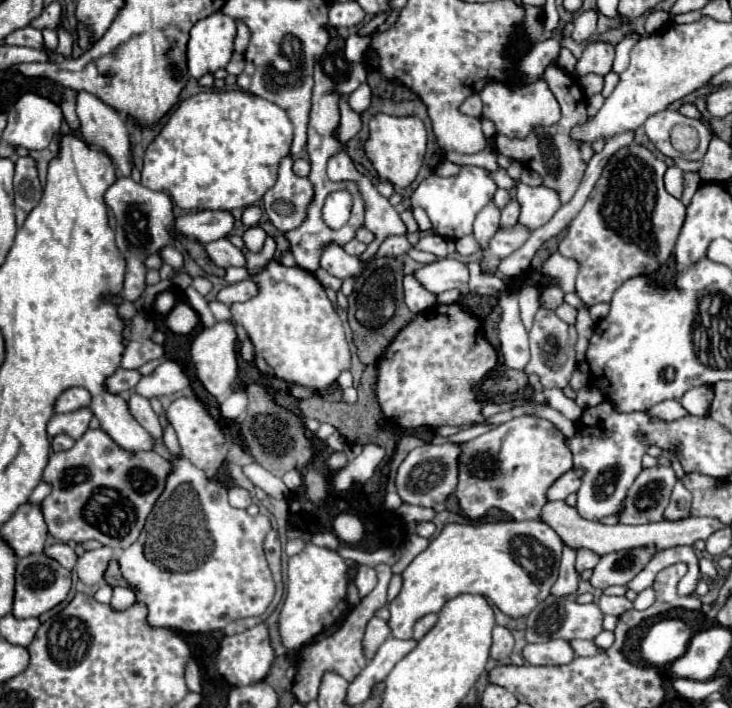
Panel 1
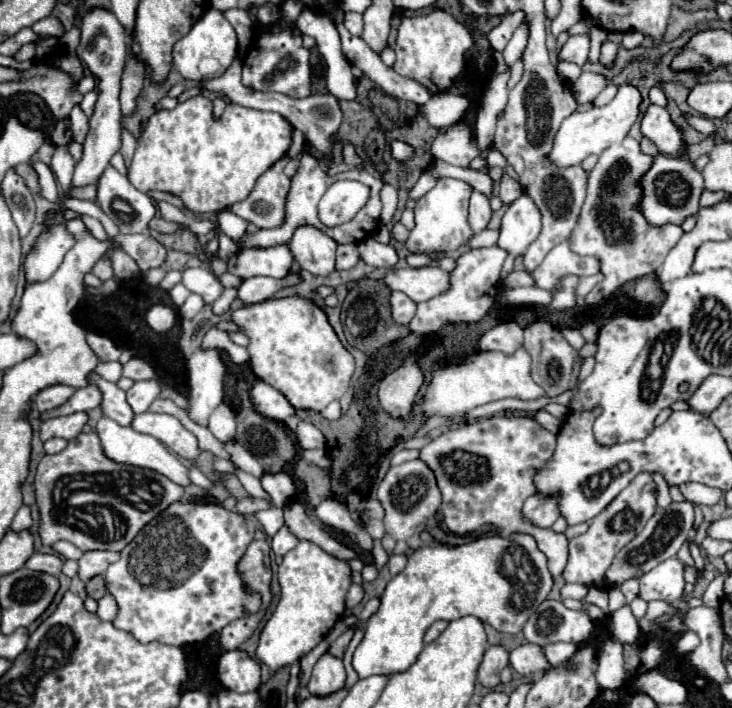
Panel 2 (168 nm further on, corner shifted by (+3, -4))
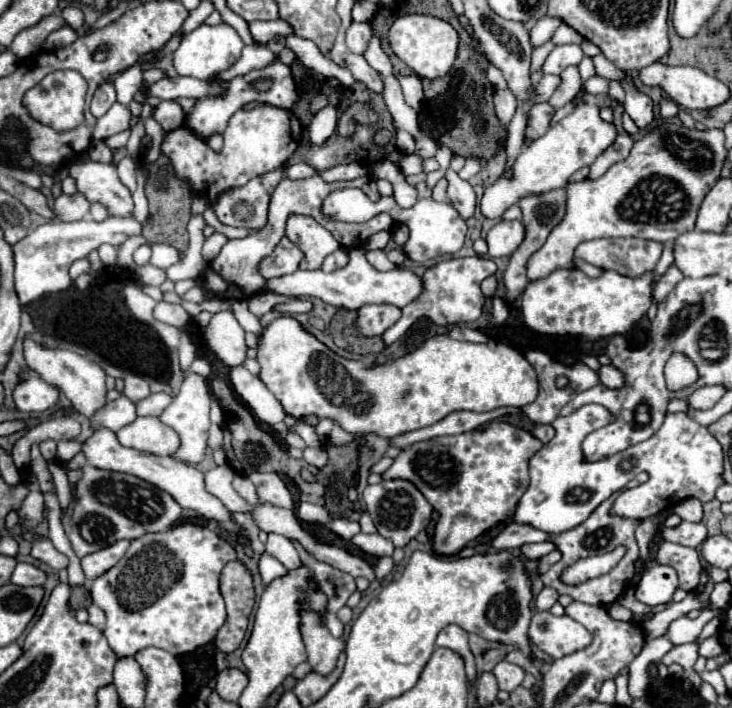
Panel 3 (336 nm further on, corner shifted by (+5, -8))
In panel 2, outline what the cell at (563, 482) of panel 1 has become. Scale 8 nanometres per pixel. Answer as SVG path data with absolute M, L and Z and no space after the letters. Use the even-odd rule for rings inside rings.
M540 492L532 494L524 502L522 512L526 518L530 518L536 526L542 526L542 528L550 528L554 520L560 516L556 496L540 496Z

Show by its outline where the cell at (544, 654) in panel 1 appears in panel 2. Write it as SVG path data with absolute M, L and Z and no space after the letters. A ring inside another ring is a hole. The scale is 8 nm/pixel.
M522 644L516 650L510 652L510 664L520 676L530 676L530 674L540 674L552 668L548 662L544 648L538 644Z

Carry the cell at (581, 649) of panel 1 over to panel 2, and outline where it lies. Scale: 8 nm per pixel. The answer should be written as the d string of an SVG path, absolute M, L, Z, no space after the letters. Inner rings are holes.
M558 642L558 644L548 644L544 646L544 652L548 656L548 660L556 666L556 664L562 664L564 660L568 660L574 652L576 652L576 644L564 644L564 642Z

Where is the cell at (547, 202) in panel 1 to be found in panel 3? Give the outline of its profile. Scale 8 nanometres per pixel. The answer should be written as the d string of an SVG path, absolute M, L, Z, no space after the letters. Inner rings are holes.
M500 220L486 236L488 242L488 256L490 258L500 258L500 256L510 256L514 248L524 240L524 226L520 220Z

